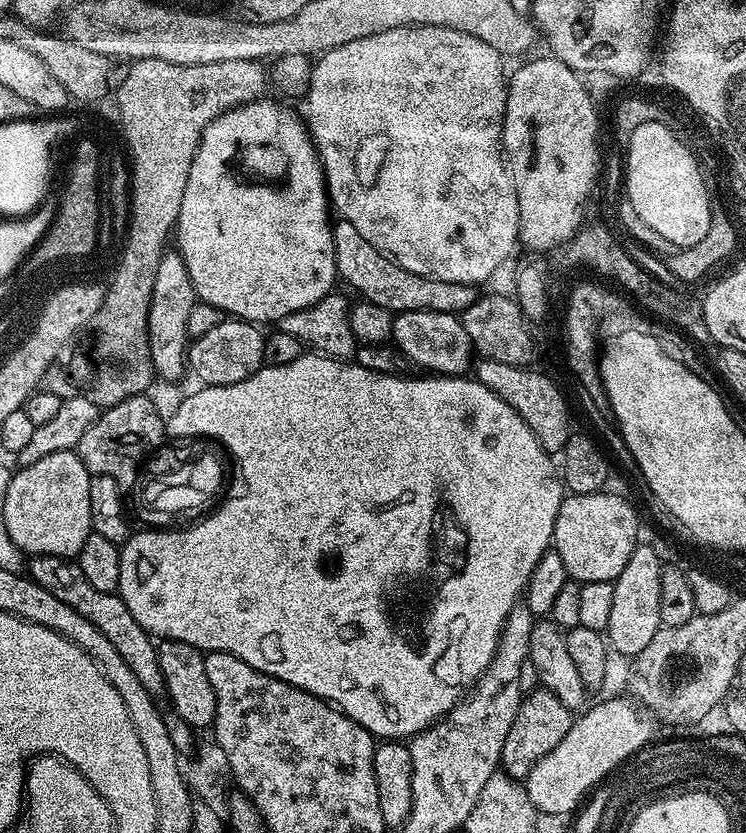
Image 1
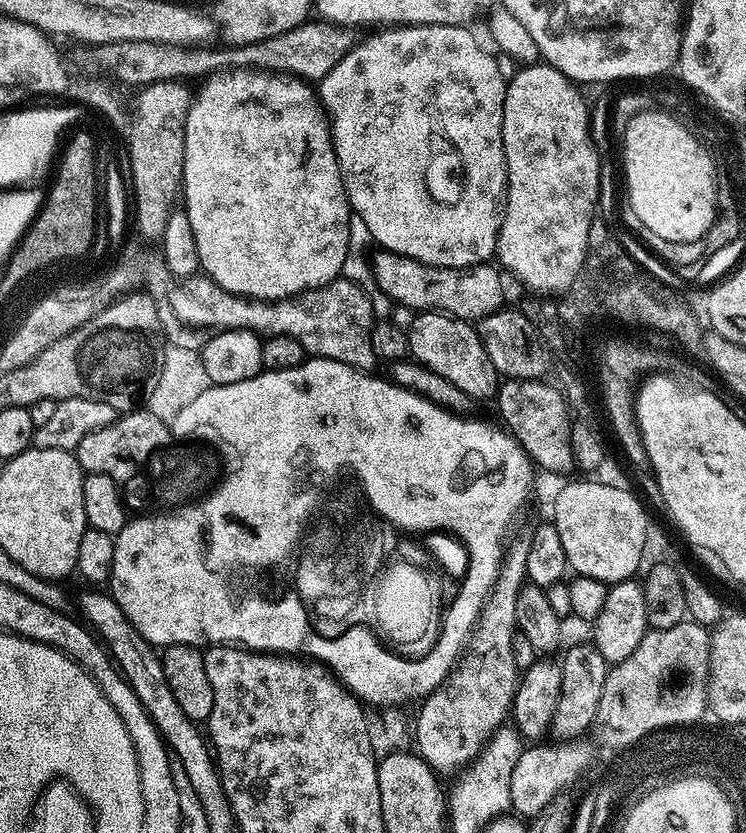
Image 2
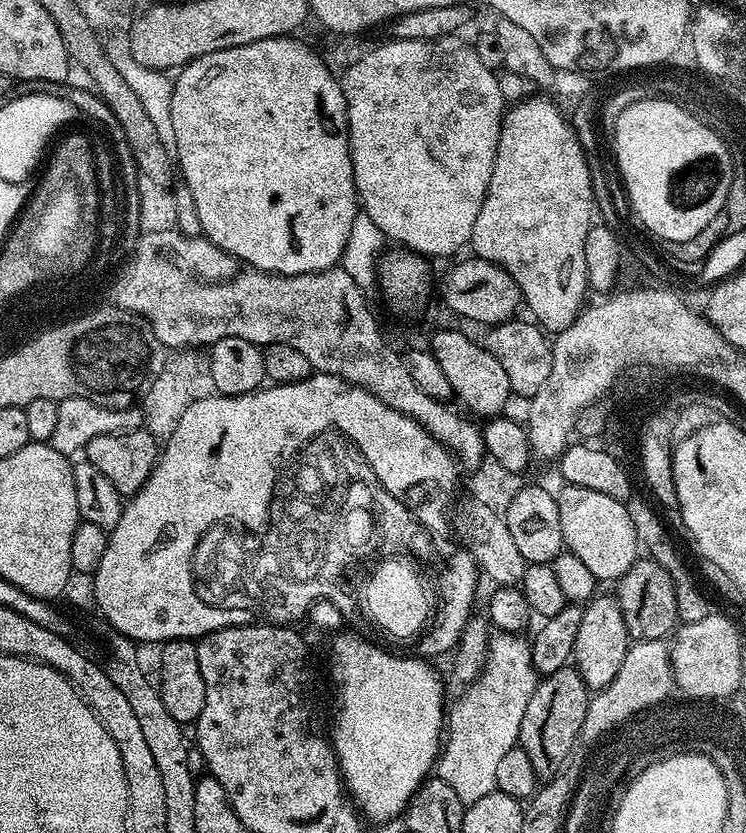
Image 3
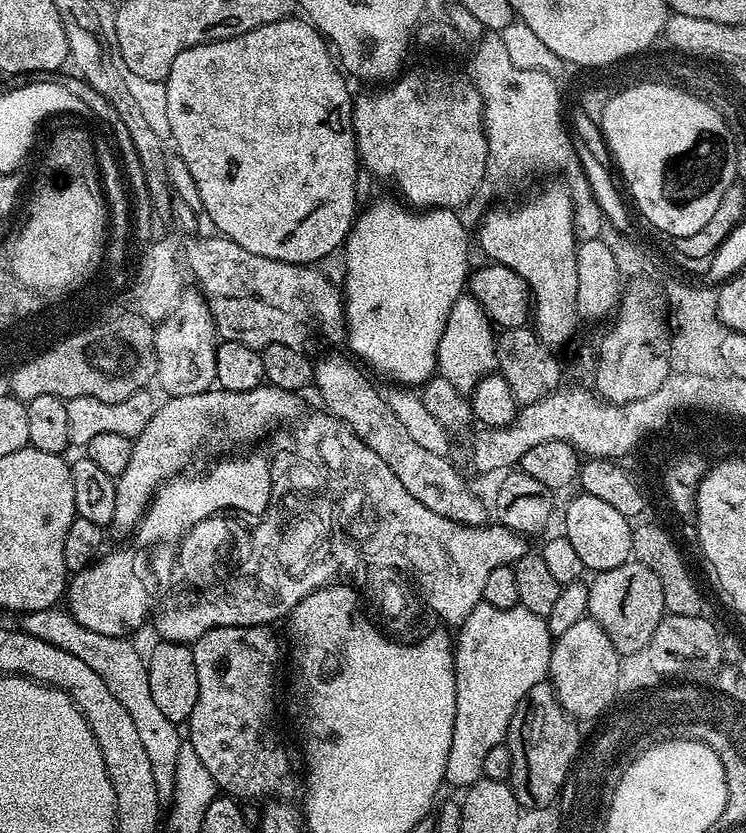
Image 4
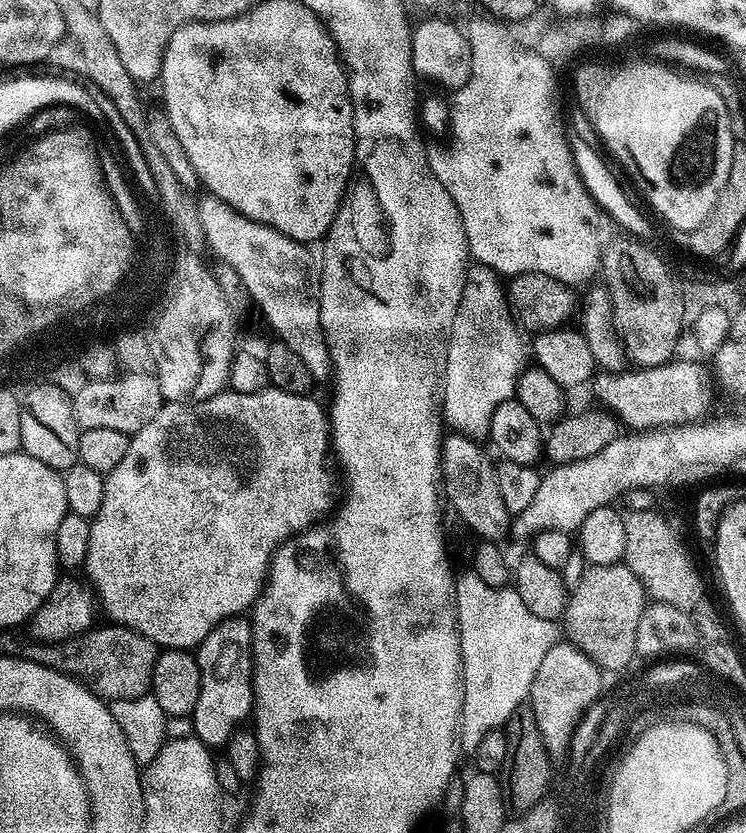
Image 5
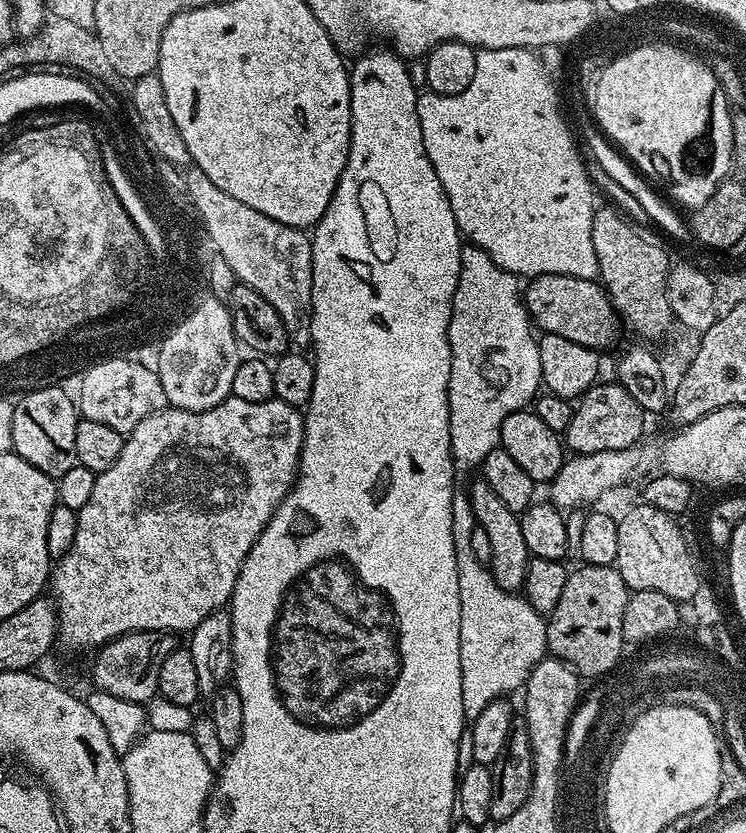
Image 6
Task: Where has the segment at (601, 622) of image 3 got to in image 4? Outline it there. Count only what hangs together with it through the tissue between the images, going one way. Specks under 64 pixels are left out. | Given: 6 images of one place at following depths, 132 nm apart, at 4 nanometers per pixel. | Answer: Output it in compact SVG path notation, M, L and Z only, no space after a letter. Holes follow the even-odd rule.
M585 618L574 622L566 634L555 637L547 679L569 716L580 722L599 721L616 700L616 691L620 688L620 663L622 657L614 642L610 642L606 630L602 630L596 620Z

